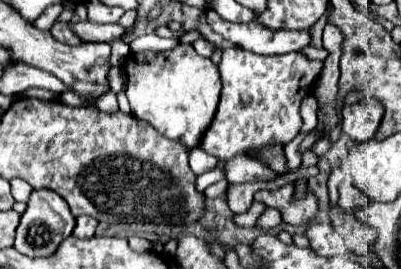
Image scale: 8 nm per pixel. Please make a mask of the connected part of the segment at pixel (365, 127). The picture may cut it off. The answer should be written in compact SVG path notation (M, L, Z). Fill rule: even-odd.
M363 98L353 106L343 106L343 132L355 142L367 142L375 136L383 118L383 106L375 98Z

